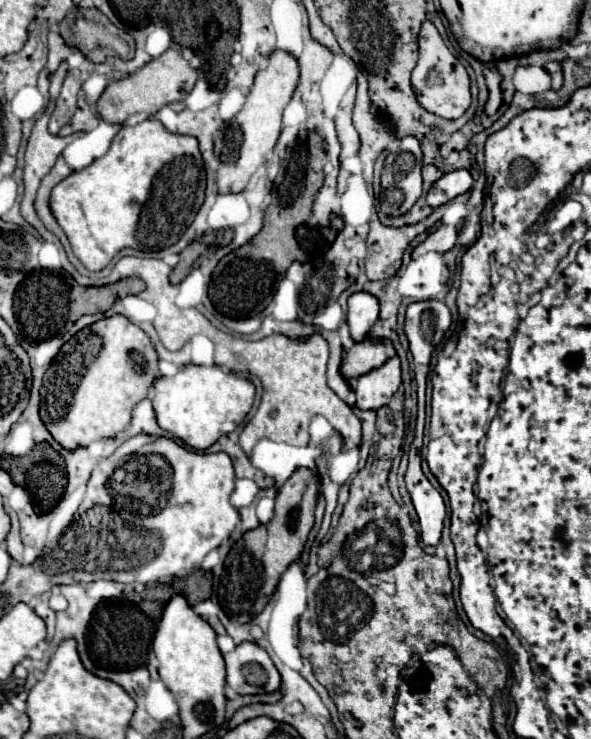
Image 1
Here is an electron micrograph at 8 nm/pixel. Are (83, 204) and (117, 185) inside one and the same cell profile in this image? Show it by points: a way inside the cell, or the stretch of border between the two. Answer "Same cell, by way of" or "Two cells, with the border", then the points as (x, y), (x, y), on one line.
Same cell, by way of (100, 194)

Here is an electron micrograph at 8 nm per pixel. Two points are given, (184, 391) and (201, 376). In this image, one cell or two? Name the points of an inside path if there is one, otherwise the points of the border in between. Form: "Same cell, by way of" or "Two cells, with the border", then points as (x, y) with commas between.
Same cell, by way of (194, 386)

